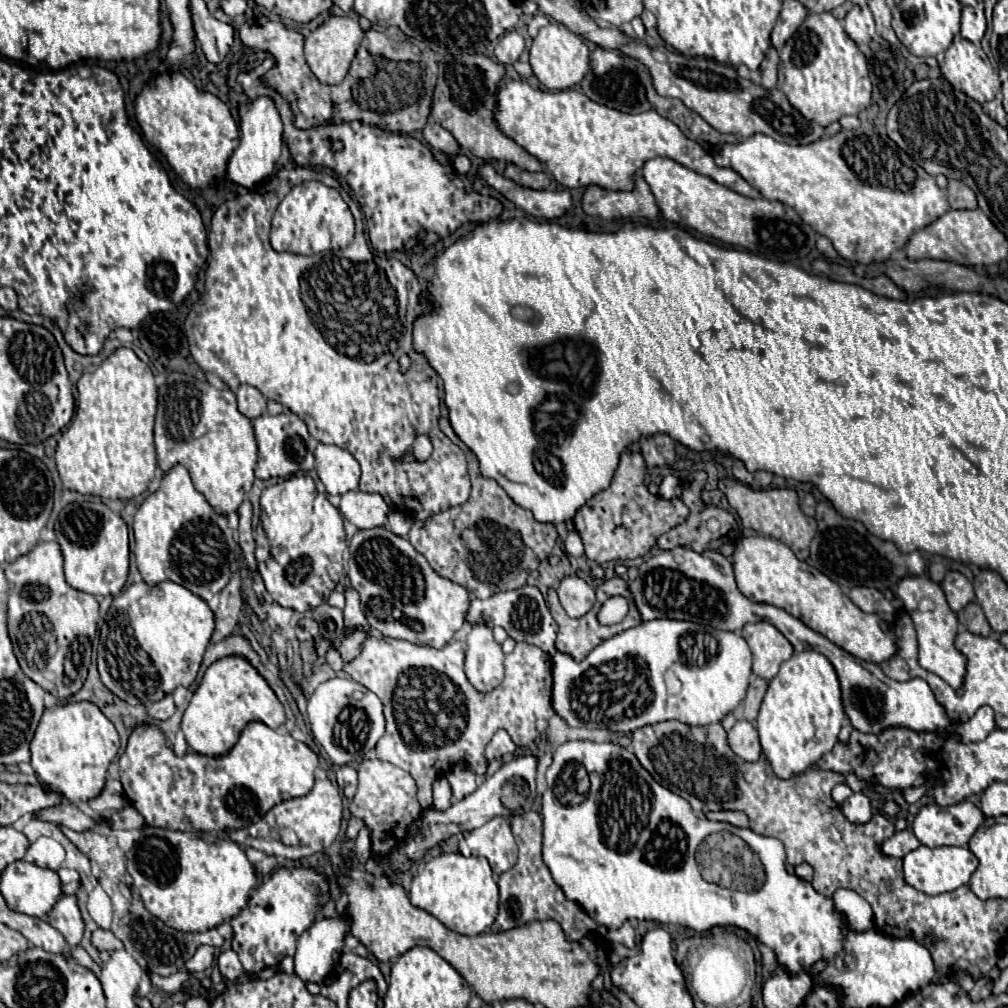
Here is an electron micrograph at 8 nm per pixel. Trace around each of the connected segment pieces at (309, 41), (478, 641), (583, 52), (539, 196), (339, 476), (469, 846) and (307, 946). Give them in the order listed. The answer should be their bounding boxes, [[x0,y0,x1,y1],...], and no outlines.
[[304,14,364,84],[464,624,504,692],[530,22,590,90],[478,162,572,220],[314,444,360,494],[458,816,518,876],[294,918,348,982]]

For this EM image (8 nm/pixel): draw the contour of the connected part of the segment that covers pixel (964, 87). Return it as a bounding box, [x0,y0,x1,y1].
[940,36,1002,106]

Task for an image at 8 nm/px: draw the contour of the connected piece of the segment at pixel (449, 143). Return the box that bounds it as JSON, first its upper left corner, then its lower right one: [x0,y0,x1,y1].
[422,120,460,156]

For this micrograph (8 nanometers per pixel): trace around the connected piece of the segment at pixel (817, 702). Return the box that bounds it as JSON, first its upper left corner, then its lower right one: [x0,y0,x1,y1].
[756,650,844,778]

